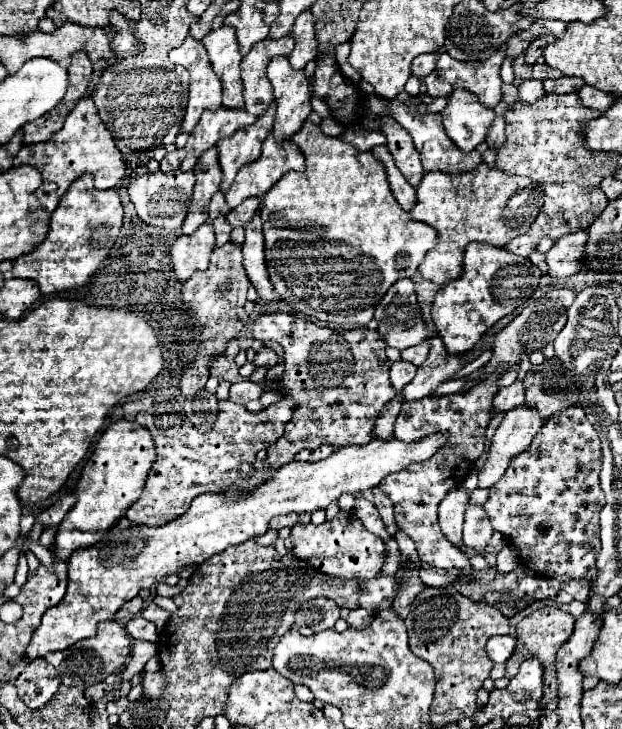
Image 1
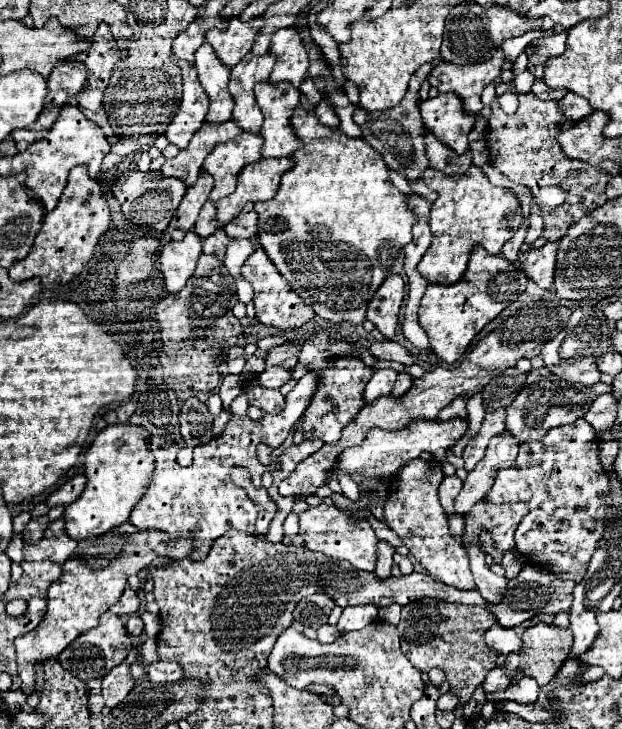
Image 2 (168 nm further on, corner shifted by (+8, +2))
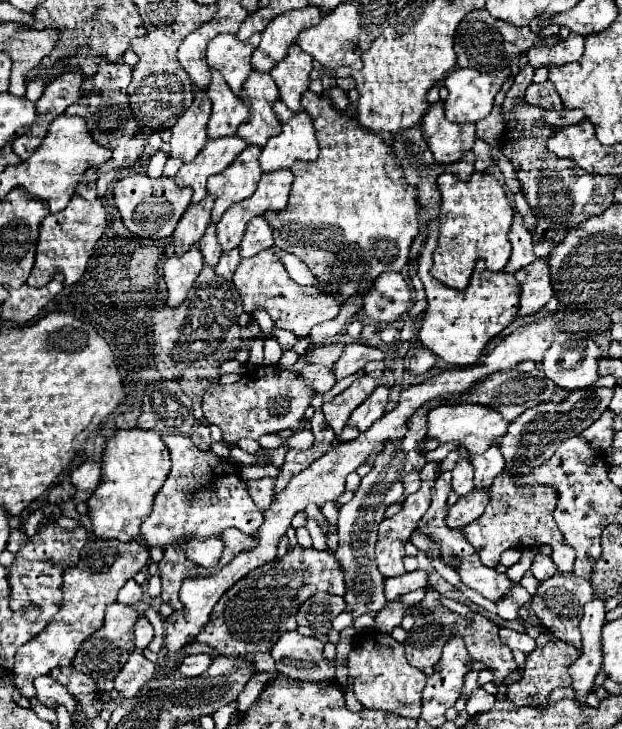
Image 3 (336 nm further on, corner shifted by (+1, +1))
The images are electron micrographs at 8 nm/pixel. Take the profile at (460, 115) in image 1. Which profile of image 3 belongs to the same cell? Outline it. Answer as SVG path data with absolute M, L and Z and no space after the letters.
M443 100L429 106L423 116L423 138L435 160L441 164L457 162L475 144L475 124L453 124L445 118Z

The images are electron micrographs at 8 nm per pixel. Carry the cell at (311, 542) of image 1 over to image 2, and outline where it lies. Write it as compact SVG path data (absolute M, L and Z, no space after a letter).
M318 505L308 507L304 513L300 513L300 533L304 537L304 545L312 551L320 551L334 559L346 559L356 569L362 571L374 571L376 569L376 545L378 537L368 521L354 523L346 513L335 505Z

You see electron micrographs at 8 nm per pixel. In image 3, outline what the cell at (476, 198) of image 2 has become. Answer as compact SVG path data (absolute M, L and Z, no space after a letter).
M445 172L439 176L437 186L441 192L441 234L439 246L433 252L431 276L449 288L465 290L479 258L483 258L493 272L505 268L511 256L507 234L513 224L515 208L511 206L503 184L491 174L475 172L467 182L463 182Z

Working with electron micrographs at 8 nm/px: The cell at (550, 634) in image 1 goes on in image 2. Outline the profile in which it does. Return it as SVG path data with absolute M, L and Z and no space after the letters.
M538 623L534 627L528 627L522 635L522 649L518 653L512 653L508 655L506 659L506 665L504 665L504 673L506 677L514 677L518 671L522 671L526 677L532 677L538 681L540 687L548 685L556 673L560 671L562 663L568 659L568 653L570 653L570 647L572 647L572 639L570 639L570 629L558 629L558 627L552 627L552 625L544 625L544 623Z

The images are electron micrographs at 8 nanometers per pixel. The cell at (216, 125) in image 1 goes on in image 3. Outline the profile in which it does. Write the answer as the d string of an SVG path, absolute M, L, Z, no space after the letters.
M225 136L221 140L207 140L207 144L199 152L199 156L193 162L183 164L179 168L175 182L179 186L193 188L193 202L199 202L207 194L207 188L205 188L207 178L211 174L225 170L235 160L237 152L241 152L243 148L245 148L245 144L239 136Z

